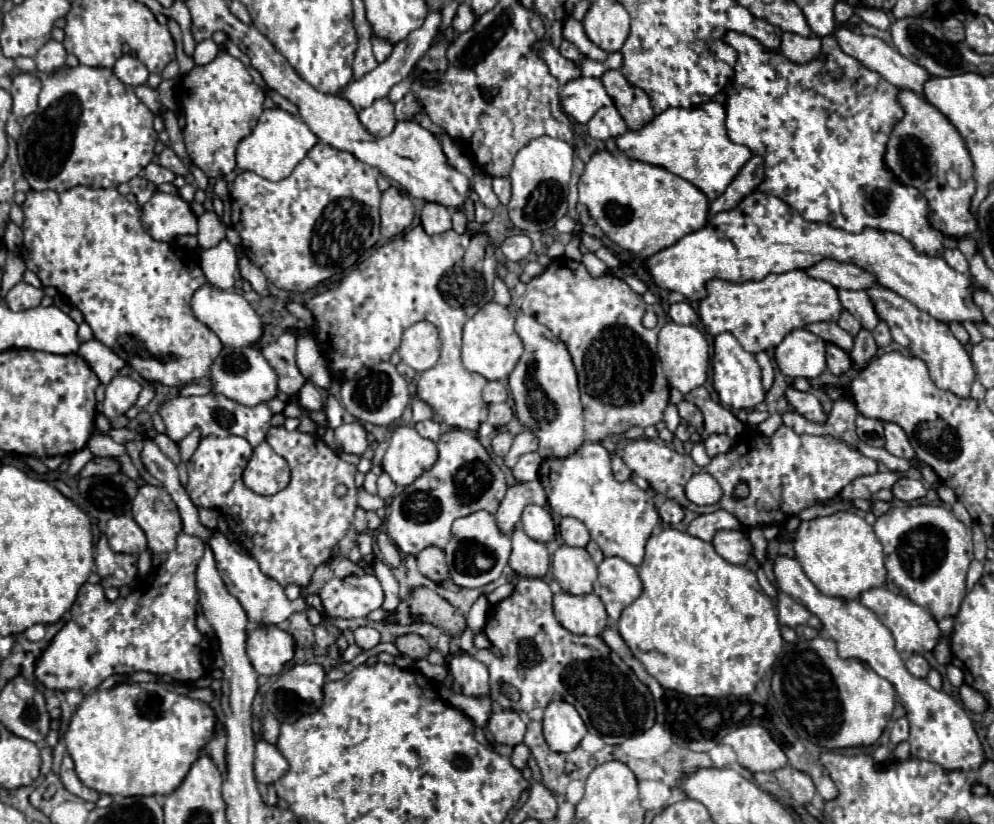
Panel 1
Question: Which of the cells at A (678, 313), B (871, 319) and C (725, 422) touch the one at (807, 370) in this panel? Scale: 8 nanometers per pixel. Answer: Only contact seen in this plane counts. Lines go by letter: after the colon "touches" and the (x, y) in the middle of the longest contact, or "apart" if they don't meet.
A: apart
B: apart
C: apart

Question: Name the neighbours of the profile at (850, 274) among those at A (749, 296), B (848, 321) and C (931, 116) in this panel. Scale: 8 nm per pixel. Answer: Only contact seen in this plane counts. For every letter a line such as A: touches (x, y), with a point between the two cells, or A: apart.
A: touches (820, 279)
B: apart
C: apart

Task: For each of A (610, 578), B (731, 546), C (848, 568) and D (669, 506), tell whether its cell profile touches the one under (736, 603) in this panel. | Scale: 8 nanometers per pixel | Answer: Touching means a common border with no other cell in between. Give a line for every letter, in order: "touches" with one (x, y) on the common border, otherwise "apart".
A: touches (639, 594)
B: touches (724, 557)
C: apart
D: touches (670, 525)

